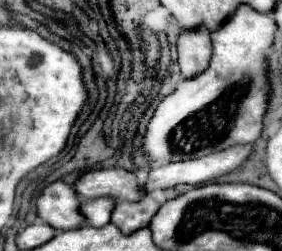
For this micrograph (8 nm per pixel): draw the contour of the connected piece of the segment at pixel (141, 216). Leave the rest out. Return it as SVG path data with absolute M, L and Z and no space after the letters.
M145 195L141 197L139 201L135 203L129 203L129 201L119 201L113 215L111 215L111 221L125 233L133 233L141 227L147 227L153 219L153 215L157 213L161 205L151 197L151 195Z

